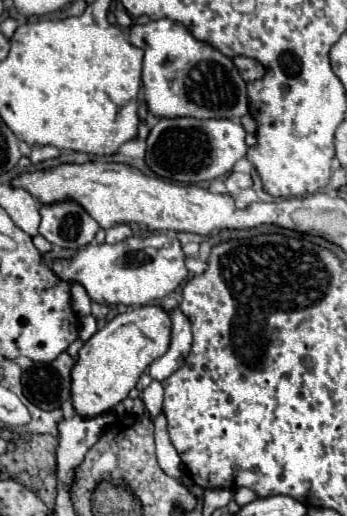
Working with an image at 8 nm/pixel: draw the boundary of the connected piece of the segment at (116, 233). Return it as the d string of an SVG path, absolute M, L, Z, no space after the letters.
M117 224L107 230L107 244L117 244L131 236L131 228L127 224Z

